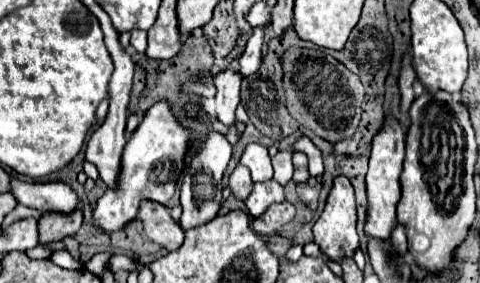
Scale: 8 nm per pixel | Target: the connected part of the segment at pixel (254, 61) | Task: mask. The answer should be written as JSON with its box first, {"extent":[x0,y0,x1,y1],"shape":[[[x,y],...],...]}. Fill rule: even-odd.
{"extent":[241,25,265,77],"shape":[[[257,25],[253,27],[253,35],[247,41],[245,53],[241,57],[241,75],[249,77],[251,73],[255,73],[261,67],[261,47],[263,47],[263,37],[265,37],[265,27]]]}

